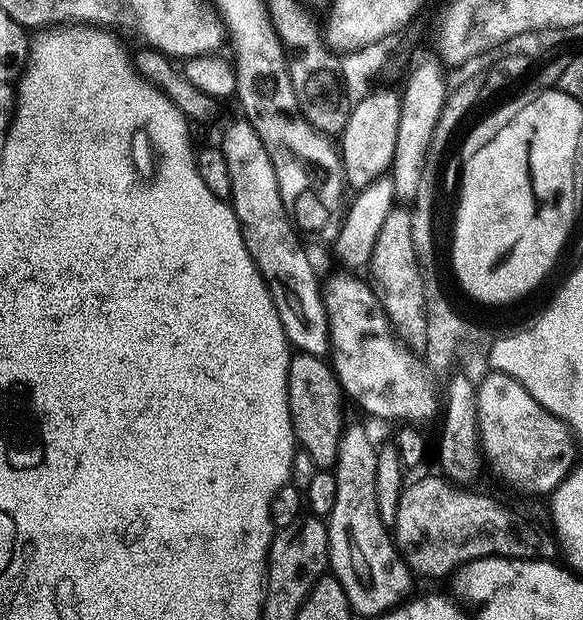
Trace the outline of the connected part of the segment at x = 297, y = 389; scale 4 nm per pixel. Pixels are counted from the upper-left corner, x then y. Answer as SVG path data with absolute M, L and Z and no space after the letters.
M290 355L287 394L296 443L304 452L311 454L318 469L332 469L337 460L342 431L347 424L344 414L341 413L341 383L338 382L332 367L319 356Z

